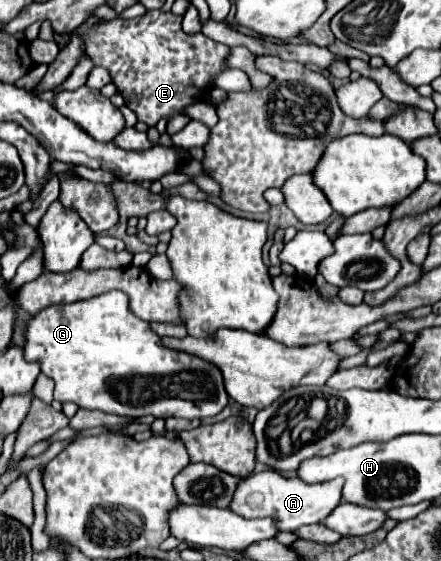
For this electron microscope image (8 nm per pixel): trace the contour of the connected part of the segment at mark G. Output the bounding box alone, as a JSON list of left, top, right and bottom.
[24,290,226,420]

